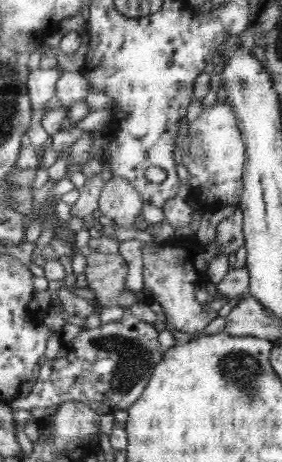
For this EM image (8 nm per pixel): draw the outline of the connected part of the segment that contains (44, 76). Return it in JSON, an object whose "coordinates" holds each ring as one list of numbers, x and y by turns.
{"coordinates":[[59,67,53,69,35,69,28,75,27,89,29,90,29,100,31,109,39,109,45,105,56,93,57,79,61,77,64,70]]}

